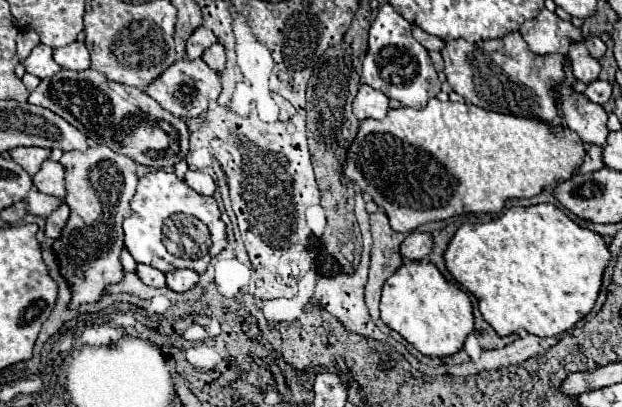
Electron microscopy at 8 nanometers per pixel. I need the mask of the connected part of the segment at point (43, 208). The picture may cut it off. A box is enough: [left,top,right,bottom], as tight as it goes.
[26,188,64,216]

